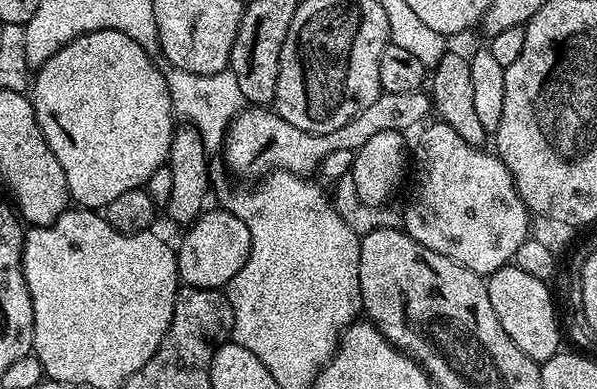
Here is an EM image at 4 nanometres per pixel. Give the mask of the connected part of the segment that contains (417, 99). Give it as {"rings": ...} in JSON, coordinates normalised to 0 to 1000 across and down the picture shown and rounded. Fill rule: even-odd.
{"rings":[[[712,231],[690,239],[642,234],[630,260],[623,260],[623,270],[616,270],[616,280],[590,301],[583,321],[556,332],[556,342],[516,342],[509,332],[496,332],[496,321],[476,311],[476,301],[469,301],[464,283],[419,270],[400,285],[399,298],[387,311],[385,326],[379,334],[375,360],[379,419],[399,450],[444,455],[461,437],[487,440],[492,450],[519,455],[538,432],[543,404],[561,383],[600,391],[630,342],[653,329],[687,342],[693,324],[698,329],[712,319],[722,303],[719,296],[724,296],[724,257]]]}

